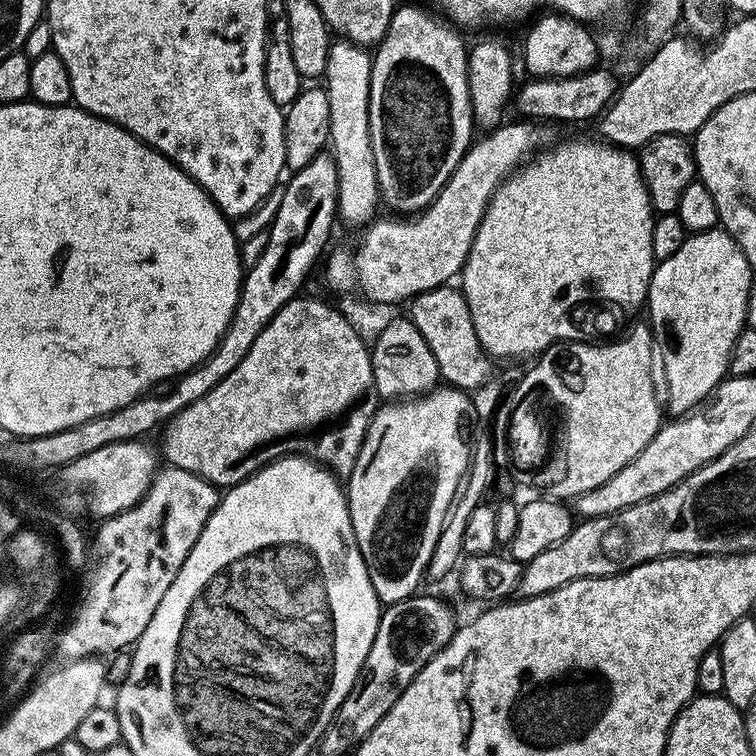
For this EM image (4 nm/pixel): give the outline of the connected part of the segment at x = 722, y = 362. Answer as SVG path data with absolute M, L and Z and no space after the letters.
M723 230L689 235L678 254L659 261L653 268L646 301L649 316L647 319L659 347L660 344L664 347L662 388L663 391L664 388L668 391L666 408L668 404L673 417L679 418L691 412L693 408L701 407L728 376L730 350L734 350L734 342L746 326L746 298L748 291L754 287L752 276L754 270L748 265L746 254L742 254L734 238Z

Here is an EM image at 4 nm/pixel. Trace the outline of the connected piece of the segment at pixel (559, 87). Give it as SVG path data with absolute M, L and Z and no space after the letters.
M597 66L588 72L583 72L570 78L558 78L557 80L545 80L532 78L529 84L519 85L514 96L514 104L520 107L524 118L531 118L536 122L544 120L565 120L572 124L575 120L592 120L604 115L608 111L618 91L618 80L611 76L603 66Z

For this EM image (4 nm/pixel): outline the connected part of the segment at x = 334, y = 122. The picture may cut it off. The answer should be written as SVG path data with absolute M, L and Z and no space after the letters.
M343 38L333 39L328 51L328 61L323 79L328 80L326 91L330 102L330 154L336 160L338 170L338 198L336 210L341 221L364 226L377 215L376 207L382 204L378 174L374 166L374 150L370 146L370 78L372 77L372 56L367 47L351 44Z

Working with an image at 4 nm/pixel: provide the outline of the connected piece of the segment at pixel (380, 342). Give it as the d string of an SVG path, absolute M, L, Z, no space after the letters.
M411 318L392 319L378 334L370 351L374 366L374 386L381 401L399 402L405 398L423 396L441 383L438 362L434 362L434 354L430 346L426 346L426 338L422 338L422 333L418 326L414 326Z

